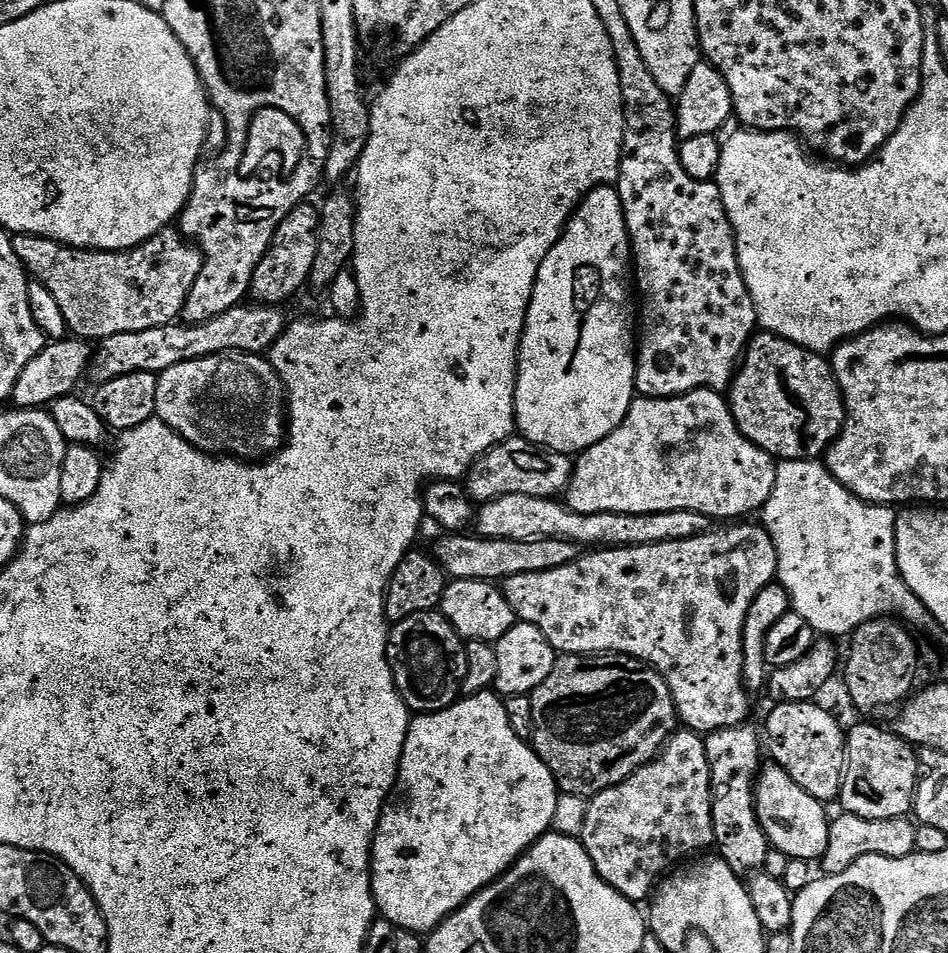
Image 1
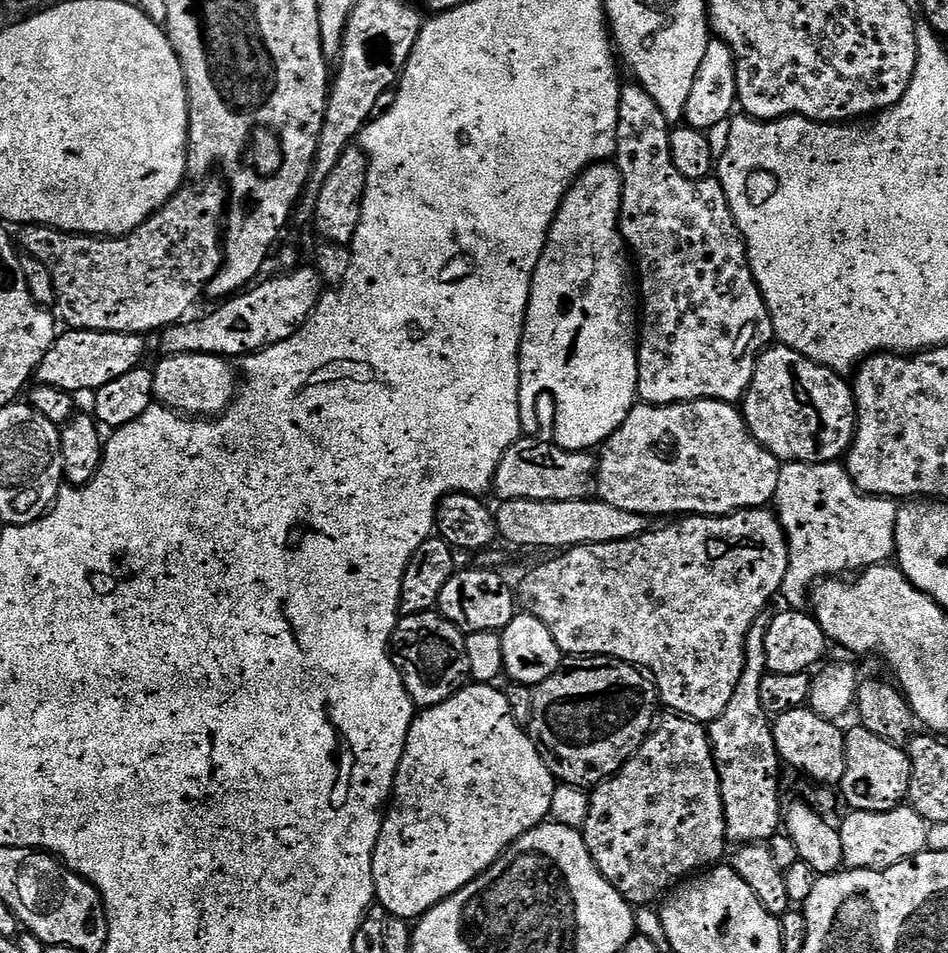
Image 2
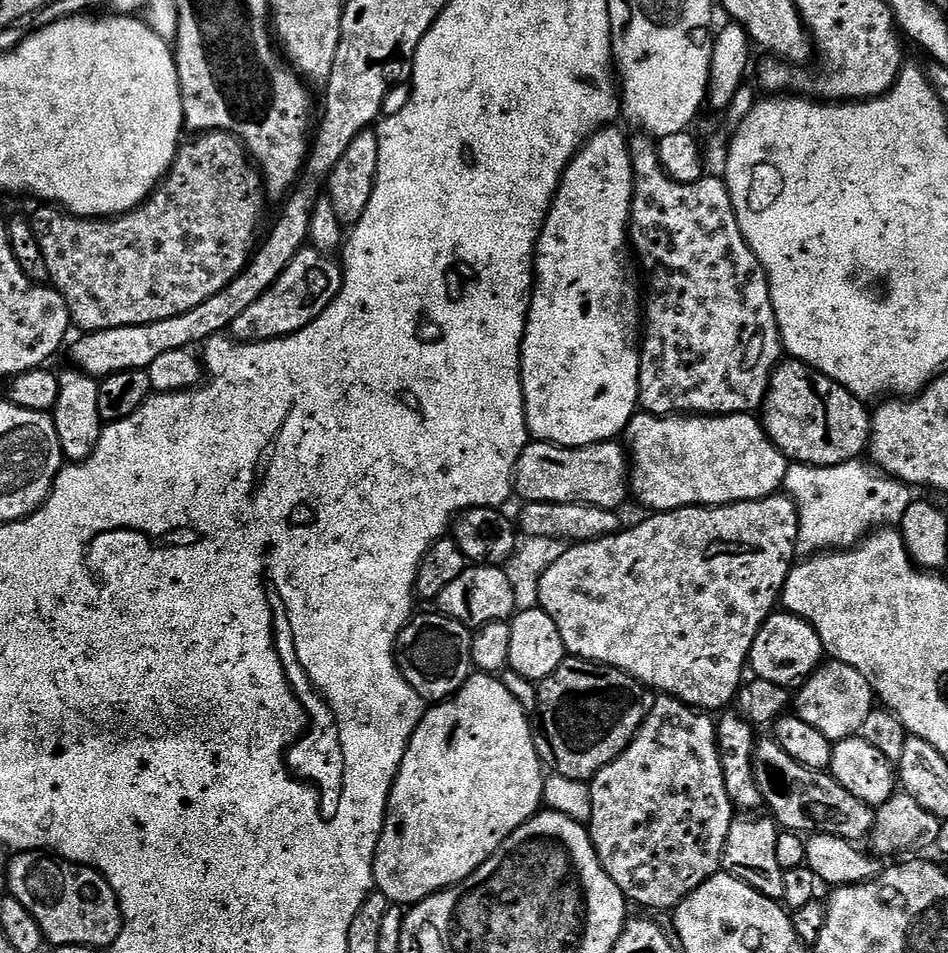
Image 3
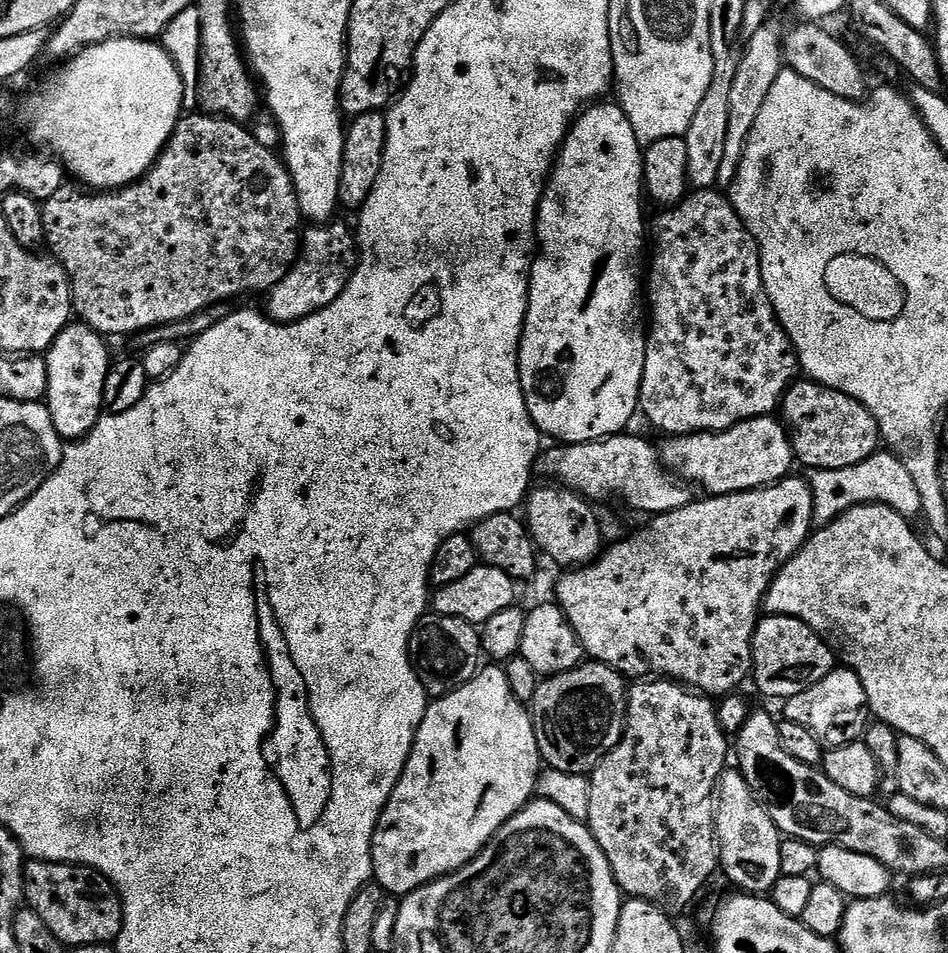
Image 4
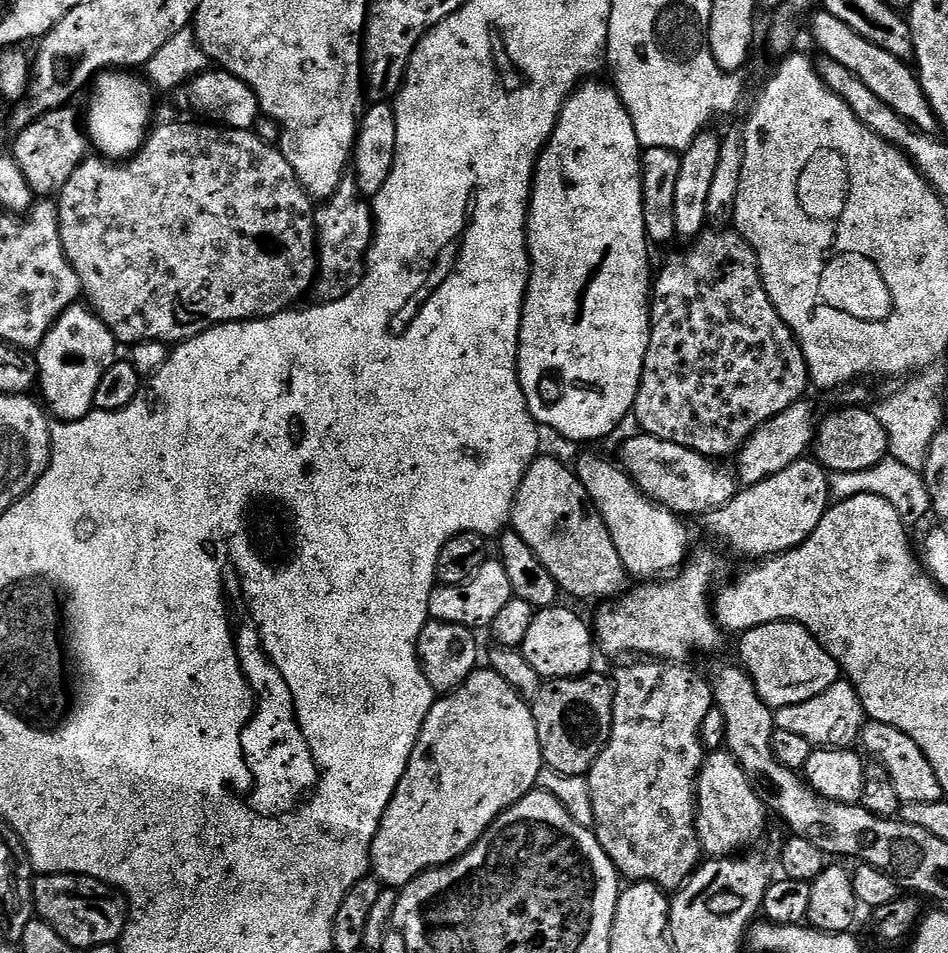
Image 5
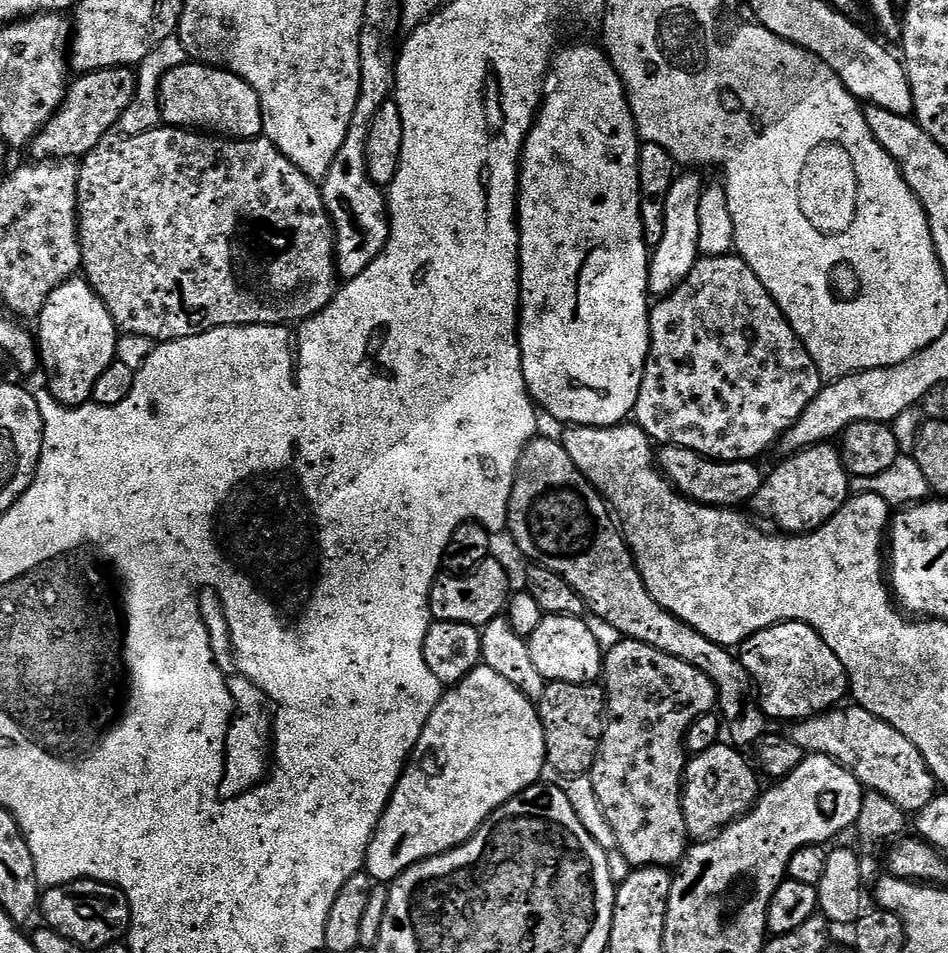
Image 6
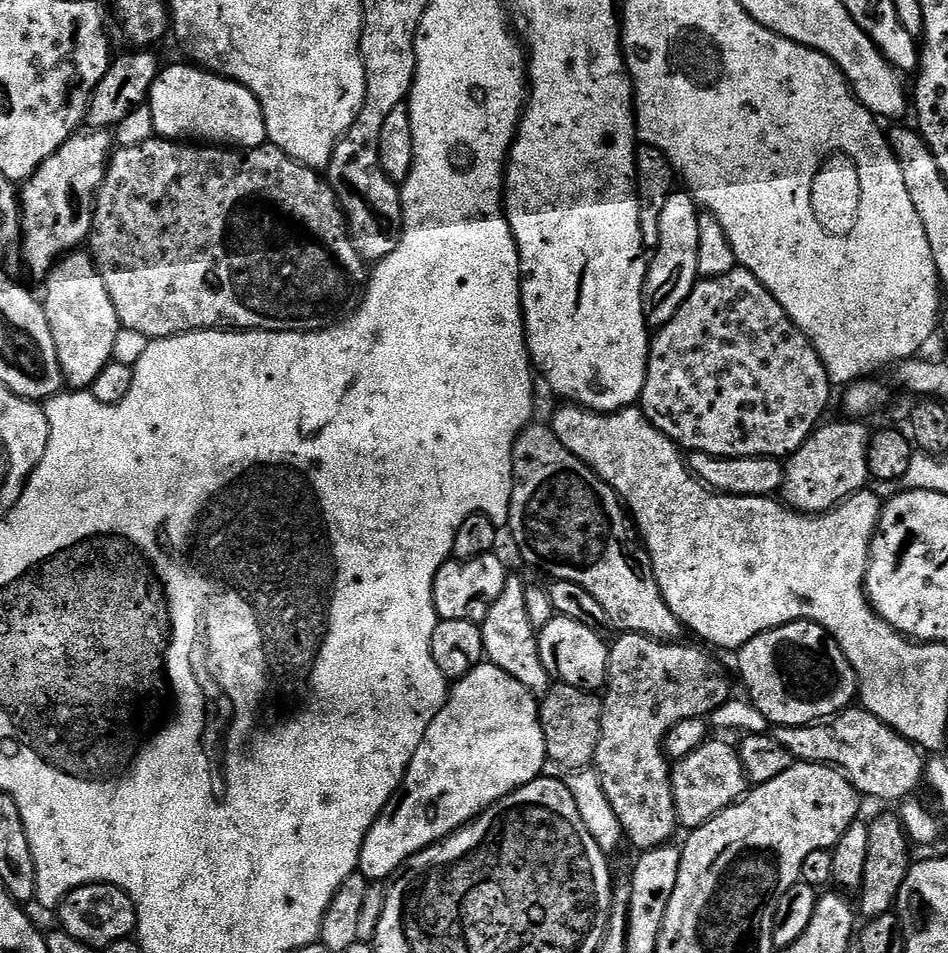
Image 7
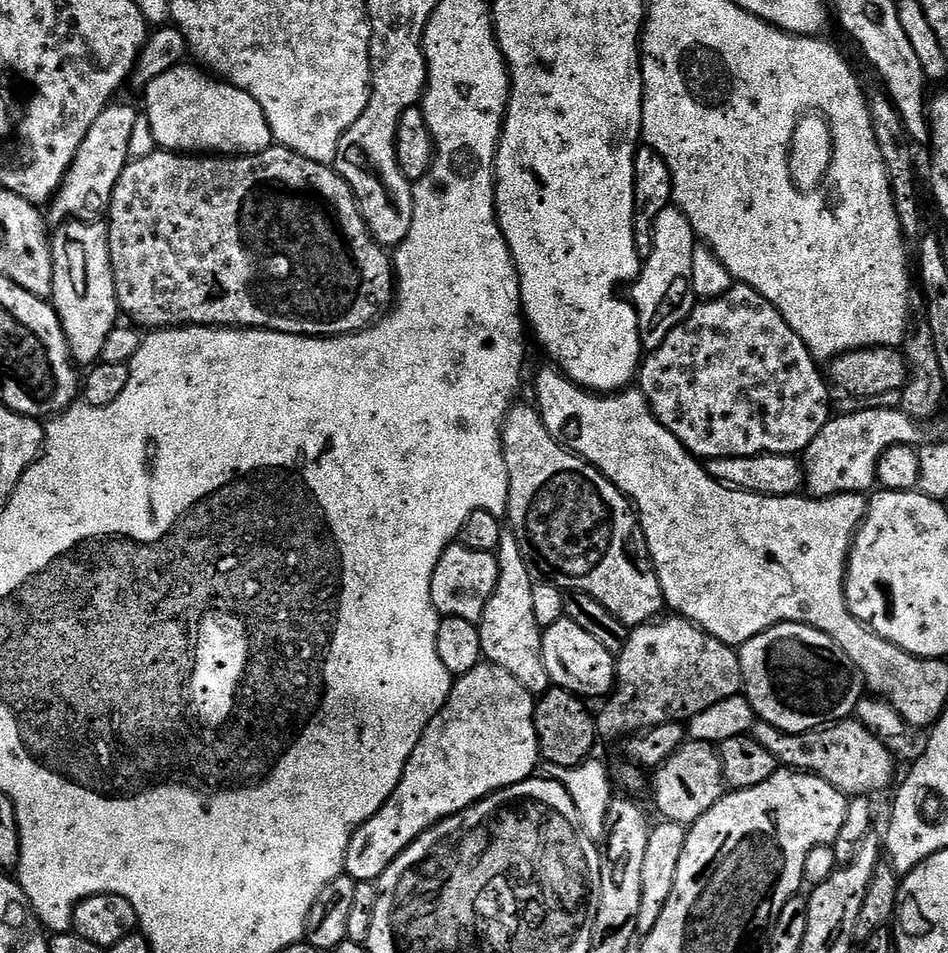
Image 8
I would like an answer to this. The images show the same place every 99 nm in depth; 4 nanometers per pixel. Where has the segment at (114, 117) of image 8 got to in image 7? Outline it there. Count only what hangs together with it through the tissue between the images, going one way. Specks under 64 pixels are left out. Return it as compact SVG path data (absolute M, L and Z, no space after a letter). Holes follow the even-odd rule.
M108 130L77 131L76 135L69 138L64 145L38 170L23 181L18 192L20 201L20 230L18 233L18 252L24 259L24 268L34 279L43 281L48 273L56 267L58 261L67 256L69 252L77 251L80 244L89 239L92 234L92 209L96 202L96 192L102 186L104 175L108 169L108 161L114 151L114 136Z

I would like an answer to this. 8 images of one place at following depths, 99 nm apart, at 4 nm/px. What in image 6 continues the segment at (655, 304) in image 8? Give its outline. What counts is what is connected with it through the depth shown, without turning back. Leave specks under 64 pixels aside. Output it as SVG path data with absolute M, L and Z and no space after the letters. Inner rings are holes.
M681 171L670 186L670 194L666 194L666 231L662 234L662 242L658 242L648 262L648 290L653 297L668 296L696 265L700 256L698 202L702 198L702 190L705 186L705 181L700 181L698 173Z

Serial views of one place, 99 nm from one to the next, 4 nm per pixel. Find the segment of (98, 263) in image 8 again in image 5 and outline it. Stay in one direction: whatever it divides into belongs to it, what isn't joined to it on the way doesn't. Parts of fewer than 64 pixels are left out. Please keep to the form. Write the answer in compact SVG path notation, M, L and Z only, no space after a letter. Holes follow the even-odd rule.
M83 303L73 304L57 317L34 352L38 392L44 395L43 403L57 421L80 420L93 411L98 382L102 382L102 374L118 359L116 347L116 336Z

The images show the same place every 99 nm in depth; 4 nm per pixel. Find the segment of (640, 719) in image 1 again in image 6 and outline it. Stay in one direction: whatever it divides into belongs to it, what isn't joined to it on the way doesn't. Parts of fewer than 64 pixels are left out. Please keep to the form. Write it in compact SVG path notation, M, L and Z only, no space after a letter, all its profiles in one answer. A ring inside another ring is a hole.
M549 683L544 689L542 698L538 701L538 711L542 730L546 738L546 764L556 771L557 777L582 776L592 771L592 764L600 749L600 740L604 737L604 722L606 719L606 697L603 687L594 684L554 684Z

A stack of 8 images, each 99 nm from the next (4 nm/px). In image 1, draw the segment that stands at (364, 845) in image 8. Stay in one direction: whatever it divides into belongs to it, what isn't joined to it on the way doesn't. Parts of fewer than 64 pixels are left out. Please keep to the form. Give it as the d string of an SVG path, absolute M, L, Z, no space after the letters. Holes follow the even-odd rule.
M495 691L479 692L473 696L464 696L440 712L426 712L417 715L408 725L406 742L400 759L400 774L394 789L394 798L384 805L384 812L376 827L376 836L372 840L372 897L376 899L376 911L383 919L396 925L397 929L417 934L430 934L450 914L454 914L474 894L478 894L487 884L492 884L504 875L537 840L548 835L554 818L554 806L558 806L560 792L556 786L554 774L542 762L529 741L514 734L510 718L506 714L503 699Z

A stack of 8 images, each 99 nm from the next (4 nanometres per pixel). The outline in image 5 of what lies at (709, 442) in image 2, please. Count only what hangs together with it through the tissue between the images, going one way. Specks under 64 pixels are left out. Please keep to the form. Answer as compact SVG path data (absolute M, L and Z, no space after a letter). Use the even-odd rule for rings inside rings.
M802 398L798 403L782 410L782 414L770 418L761 428L753 430L735 457L737 460L734 468L738 473L739 483L744 486L757 484L778 474L778 470L786 470L786 466L790 466L807 453L804 452L807 448L809 451L813 447L817 427L818 415L816 416L808 398Z

